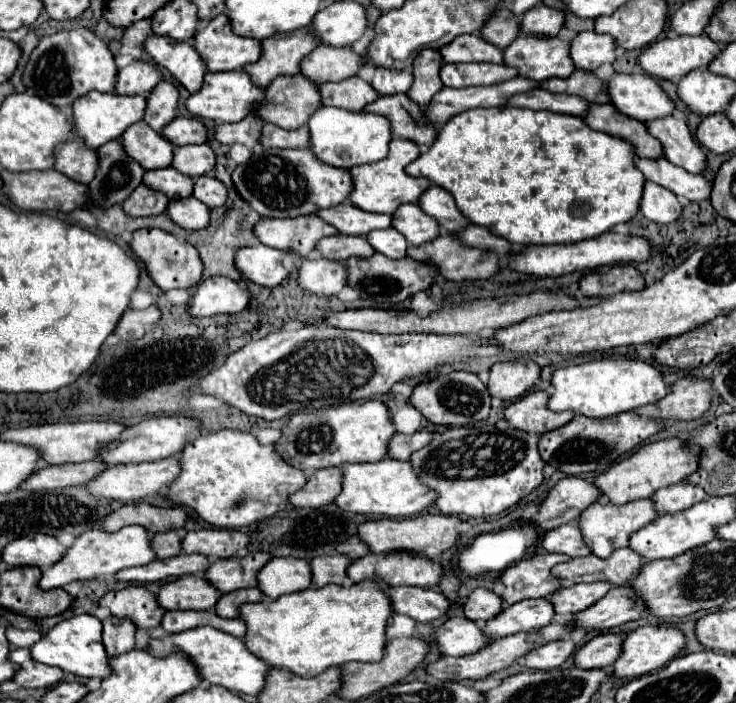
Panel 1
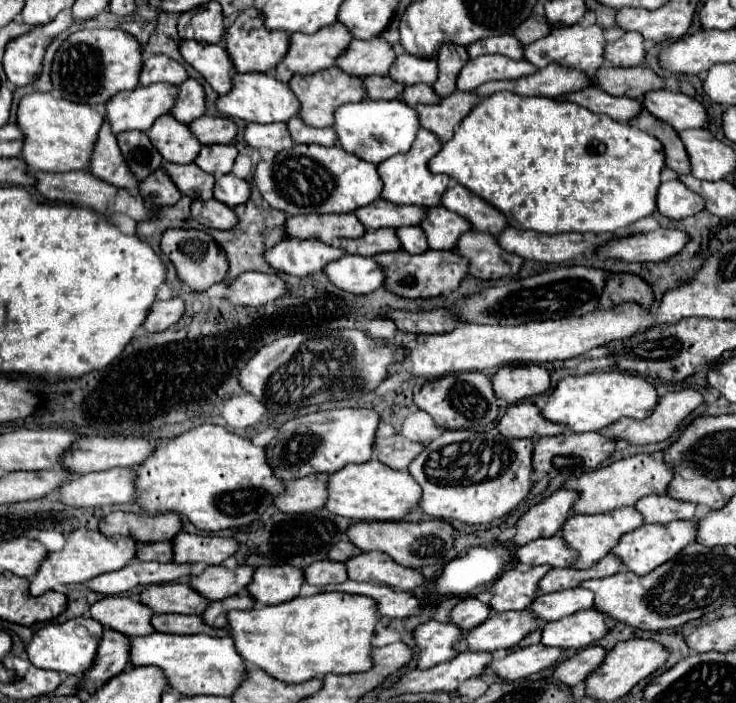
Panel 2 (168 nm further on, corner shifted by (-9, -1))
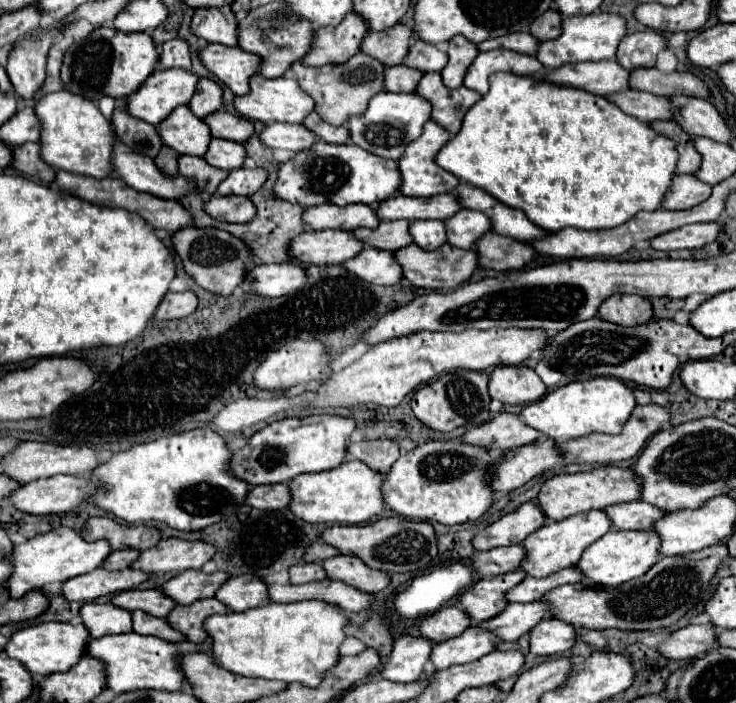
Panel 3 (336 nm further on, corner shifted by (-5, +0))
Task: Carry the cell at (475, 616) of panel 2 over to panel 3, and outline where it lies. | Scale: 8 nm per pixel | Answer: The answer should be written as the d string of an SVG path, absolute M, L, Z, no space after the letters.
M447 606L437 610L431 616L425 616L419 624L421 638L427 638L433 644L439 644L447 638L463 634L471 626L471 620L467 614L457 606Z

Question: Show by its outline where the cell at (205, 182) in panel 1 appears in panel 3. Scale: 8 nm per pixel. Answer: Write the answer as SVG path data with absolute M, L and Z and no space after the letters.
M237 168L231 170L229 176L219 184L217 194L229 196L229 194L241 194L241 196L251 196L255 194L267 180L267 170L265 168Z

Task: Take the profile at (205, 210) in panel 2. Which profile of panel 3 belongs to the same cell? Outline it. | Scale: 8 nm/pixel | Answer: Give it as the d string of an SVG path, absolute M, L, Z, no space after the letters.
M213 194L205 202L205 212L221 222L249 222L255 218L255 204L247 196L219 196Z

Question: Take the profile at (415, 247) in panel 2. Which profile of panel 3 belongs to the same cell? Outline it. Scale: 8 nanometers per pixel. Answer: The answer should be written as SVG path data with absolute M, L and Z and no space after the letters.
M415 220L415 222L411 222L409 230L411 230L411 236L413 236L415 244L425 248L425 250L437 250L439 246L443 246L447 242L443 222Z

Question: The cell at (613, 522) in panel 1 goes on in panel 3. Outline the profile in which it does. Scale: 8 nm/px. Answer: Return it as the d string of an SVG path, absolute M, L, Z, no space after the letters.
M589 510L585 514L577 514L577 516L565 518L561 522L551 522L543 528L535 530L521 542L521 546L525 548L525 558L517 570L523 570L529 576L547 576L557 570L575 566L577 560L581 558L583 550L589 544L593 544L595 540L599 540L603 534L607 534L611 528L613 528L613 524L603 510Z

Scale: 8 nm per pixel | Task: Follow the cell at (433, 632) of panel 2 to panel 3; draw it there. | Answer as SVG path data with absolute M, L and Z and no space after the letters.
M399 636L393 644L389 662L379 670L379 678L401 684L419 680L425 670L425 664L429 662L431 648L431 642L421 636Z

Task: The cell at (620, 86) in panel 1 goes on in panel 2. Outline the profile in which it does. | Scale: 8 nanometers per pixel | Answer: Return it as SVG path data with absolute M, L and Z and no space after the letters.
M667 89L649 91L641 97L641 105L657 119L671 123L671 127L677 131L691 127L705 127L707 123L705 109L695 99L683 93L673 93Z

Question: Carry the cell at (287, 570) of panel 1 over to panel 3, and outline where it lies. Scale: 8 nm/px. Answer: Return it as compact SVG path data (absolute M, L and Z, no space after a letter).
M251 574L231 576L215 594L219 602L223 602L231 612L245 612L249 608L257 608L267 598L267 584Z

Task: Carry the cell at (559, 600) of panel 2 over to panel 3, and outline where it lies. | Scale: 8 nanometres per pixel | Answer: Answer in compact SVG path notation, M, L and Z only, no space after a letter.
M541 600L531 604L509 604L501 614L477 626L495 634L497 640L501 642L513 642L519 636L527 634L531 626L535 626L539 620L547 616L549 616L549 606L545 606L545 602Z

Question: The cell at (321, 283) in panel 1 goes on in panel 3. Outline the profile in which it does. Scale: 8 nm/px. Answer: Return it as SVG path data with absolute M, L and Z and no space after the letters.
M365 246L355 258L343 264L349 272L357 274L361 280L381 286L393 286L403 280L403 270L395 262L395 254L389 250L379 250Z

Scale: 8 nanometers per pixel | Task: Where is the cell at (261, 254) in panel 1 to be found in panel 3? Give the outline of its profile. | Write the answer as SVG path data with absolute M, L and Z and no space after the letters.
M321 230L299 234L289 248L289 254L301 264L343 264L363 250L363 242L353 232L343 230Z

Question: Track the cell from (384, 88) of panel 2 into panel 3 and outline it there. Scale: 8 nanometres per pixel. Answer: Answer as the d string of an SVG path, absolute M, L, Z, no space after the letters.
M405 64L389 66L385 70L385 90L389 90L389 92L415 92L421 76L423 76L421 70L411 70Z

